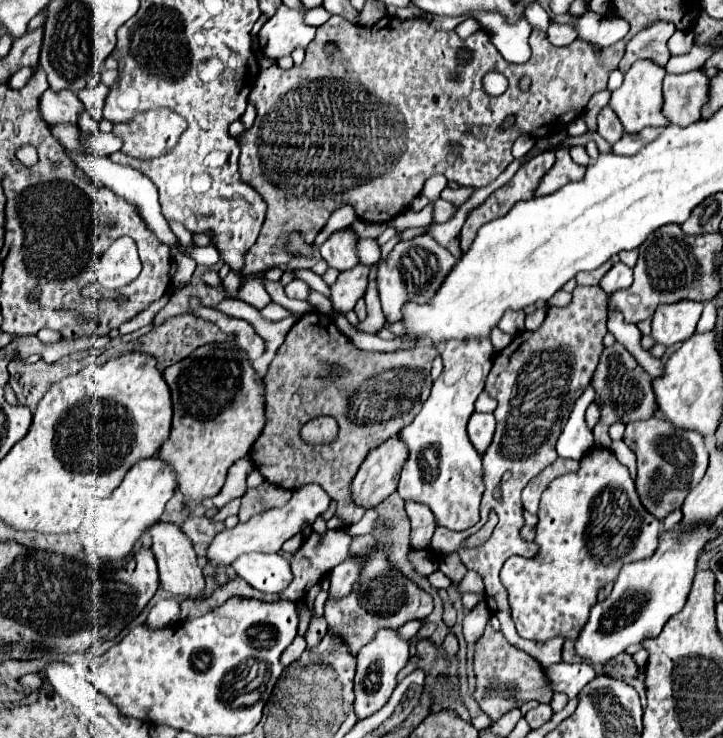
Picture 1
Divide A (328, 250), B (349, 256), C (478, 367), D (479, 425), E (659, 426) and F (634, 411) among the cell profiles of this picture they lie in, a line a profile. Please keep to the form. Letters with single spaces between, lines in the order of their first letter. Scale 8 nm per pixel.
A B
C
D
E
F

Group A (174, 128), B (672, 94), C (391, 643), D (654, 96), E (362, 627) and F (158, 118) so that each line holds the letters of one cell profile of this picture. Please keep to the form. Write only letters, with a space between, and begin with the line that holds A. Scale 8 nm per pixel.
A F
B
C
D
E

